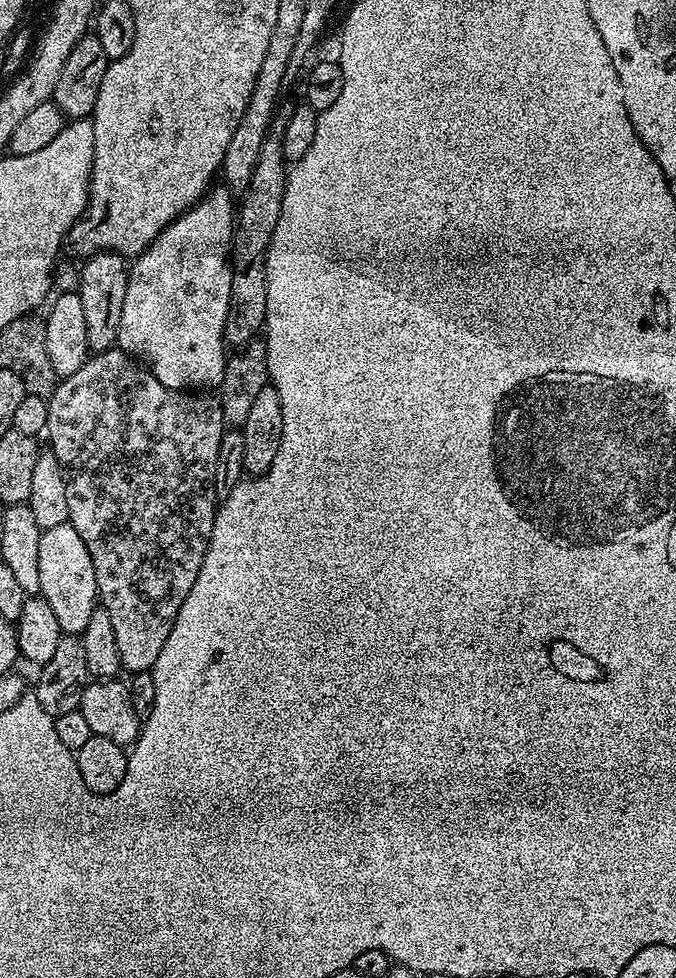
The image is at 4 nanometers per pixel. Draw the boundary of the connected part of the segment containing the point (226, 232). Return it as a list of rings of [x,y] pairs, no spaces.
[[[227,187],[209,188],[193,208],[187,208],[173,224],[167,224],[156,241],[135,257],[128,273],[116,344],[127,356],[143,361],[154,378],[158,378],[158,382],[167,388],[216,390],[224,377],[224,327],[226,310],[230,310],[232,234],[237,213],[232,199],[233,193]]]

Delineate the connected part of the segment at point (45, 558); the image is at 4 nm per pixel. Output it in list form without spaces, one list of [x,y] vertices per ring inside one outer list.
[[[72,524],[50,526],[41,531],[38,542],[38,582],[40,583],[39,595],[43,596],[46,602],[50,602],[50,610],[54,610],[58,618],[61,633],[79,636],[81,632],[84,632],[86,624],[90,622],[90,614],[94,614],[98,606],[98,589],[94,562],[90,562],[90,550],[86,550],[86,542],[82,542],[78,530],[74,530]]]

